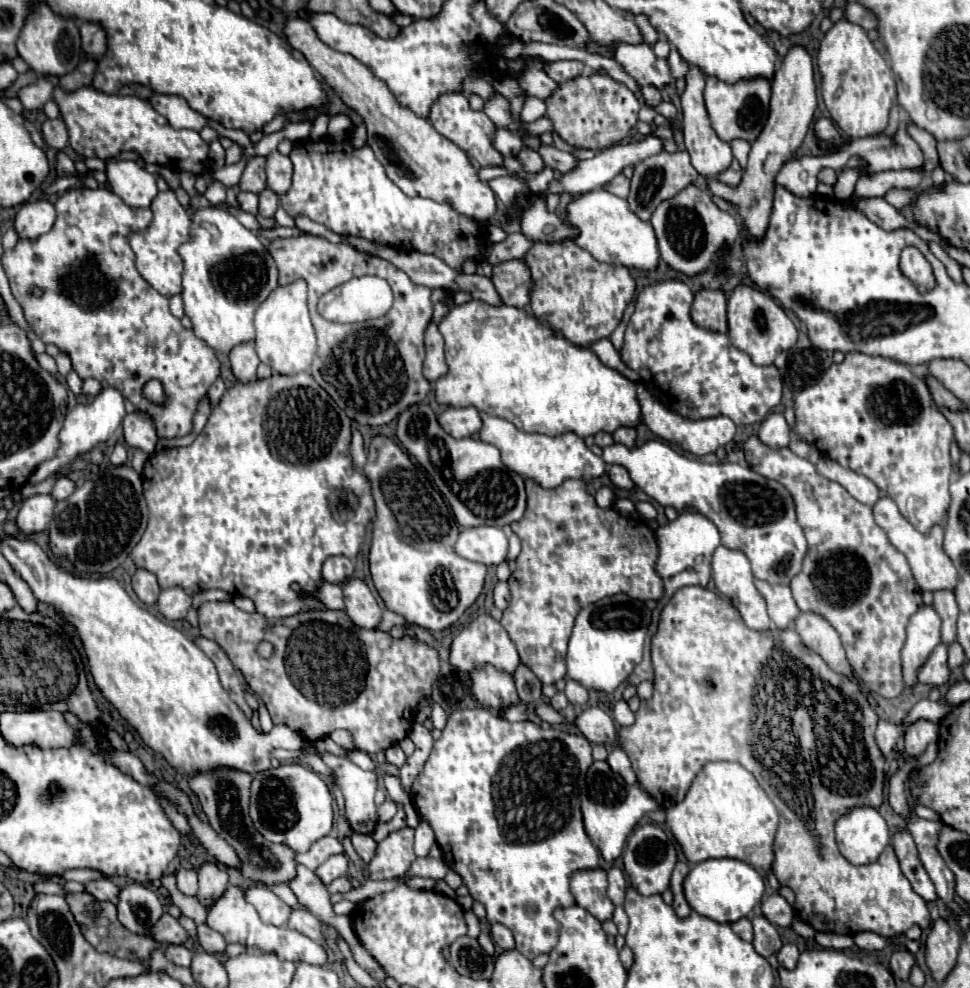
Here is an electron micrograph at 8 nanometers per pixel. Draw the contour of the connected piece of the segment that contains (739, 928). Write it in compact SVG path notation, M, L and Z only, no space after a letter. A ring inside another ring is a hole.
M742 918L738 922L732 922L732 930L742 938L742 940L748 940L752 942L752 922L748 918Z

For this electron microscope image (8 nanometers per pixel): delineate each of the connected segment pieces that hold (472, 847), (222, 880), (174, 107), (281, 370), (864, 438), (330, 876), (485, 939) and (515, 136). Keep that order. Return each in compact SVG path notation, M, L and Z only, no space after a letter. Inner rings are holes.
M478 706L478 708L456 710L456 712L452 712L448 716L448 724L446 724L446 728L442 732L442 738L434 742L434 748L432 748L428 760L424 762L422 772L412 782L414 806L416 806L418 814L420 814L420 818L430 824L432 832L434 832L434 838L436 838L436 844L442 850L444 862L454 872L460 874L462 884L470 890L470 896L484 904L486 920L490 924L500 922L506 928L510 928L512 934L514 934L514 940L516 940L516 950L520 950L530 960L534 960L538 954L550 952L558 942L560 924L554 918L554 910L556 908L570 908L570 906L576 904L574 896L570 894L570 874L576 872L576 870L594 868L600 862L598 848L590 842L590 838L588 838L588 834L584 830L582 812L580 812L580 798L578 798L578 788L584 784L586 772L588 772L592 762L594 762L592 760L592 744L580 734L572 734L572 732L566 732L566 730L560 730L560 728L544 730L536 722L530 722L530 720L526 720L526 722L508 722L508 720L498 718L490 710Z
M204 862L198 870L198 894L196 898L206 908L212 906L226 890L228 884L228 872L226 868L220 868L216 862Z
M154 94L150 98L152 106L162 114L166 116L166 120L172 124L172 128L188 128L188 130L196 130L200 132L206 124L208 124L208 118L198 114L196 110L192 110L188 106L188 102L180 96L166 96L166 94Z
M294 280L288 286L278 286L256 310L256 352L258 358L268 364L278 374L298 374L308 372L312 358L316 354L316 334L310 322L308 304L306 304L306 282Z
M848 352L844 356L844 360L840 364L832 364L826 374L820 378L818 384L808 386L800 392L800 396L796 396L794 400L794 412L796 412L796 422L792 426L792 438L796 440L804 440L812 446L816 446L822 454L826 454L828 458L836 460L840 466L854 470L856 474L868 476L880 490L886 490L888 496L898 504L900 514L920 532L928 532L934 524L946 522L946 514L948 514L948 484L950 484L950 474L952 474L952 462L950 462L950 442L954 438L954 430L952 424L946 420L946 416L940 412L940 408L936 406L936 402L932 400L932 394L928 390L928 384L922 376L916 376L908 366L904 366L902 362L896 362L892 358L882 358L882 356L868 356L864 352Z
M344 854L340 856L330 856L324 864L320 864L316 868L316 876L324 882L324 884L330 884L332 880L344 876L348 872L348 860Z
M480 920L480 936L478 936L478 942L480 946L490 954L494 956L494 944L490 940L490 924L486 920Z
M498 128L494 144L504 156L516 156L520 152L520 148L524 148L524 140L522 140L520 132L508 132L502 128Z

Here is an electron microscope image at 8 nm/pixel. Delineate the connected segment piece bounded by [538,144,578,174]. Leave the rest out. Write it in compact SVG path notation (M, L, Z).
M542 144L538 152L540 152L540 156L542 156L542 160L544 160L546 166L556 168L556 170L560 170L562 174L572 172L572 170L578 166L578 160L576 160L574 154L562 152L562 150L554 148L554 146L544 146L544 144Z

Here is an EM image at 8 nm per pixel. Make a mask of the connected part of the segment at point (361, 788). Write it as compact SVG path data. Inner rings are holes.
M324 754L324 762L334 770L338 784L346 798L346 818L354 832L372 834L378 824L374 794L376 794L376 772L366 772L346 758Z

